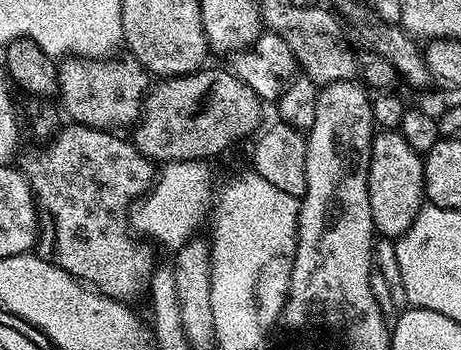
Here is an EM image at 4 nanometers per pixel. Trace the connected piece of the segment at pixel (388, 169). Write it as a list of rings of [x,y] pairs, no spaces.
[[[380,129],[371,140],[371,163],[367,166],[369,184],[369,208],[373,212],[373,224],[376,235],[383,234],[390,240],[397,240],[417,220],[425,205],[423,193],[423,158],[403,139],[398,129]]]

